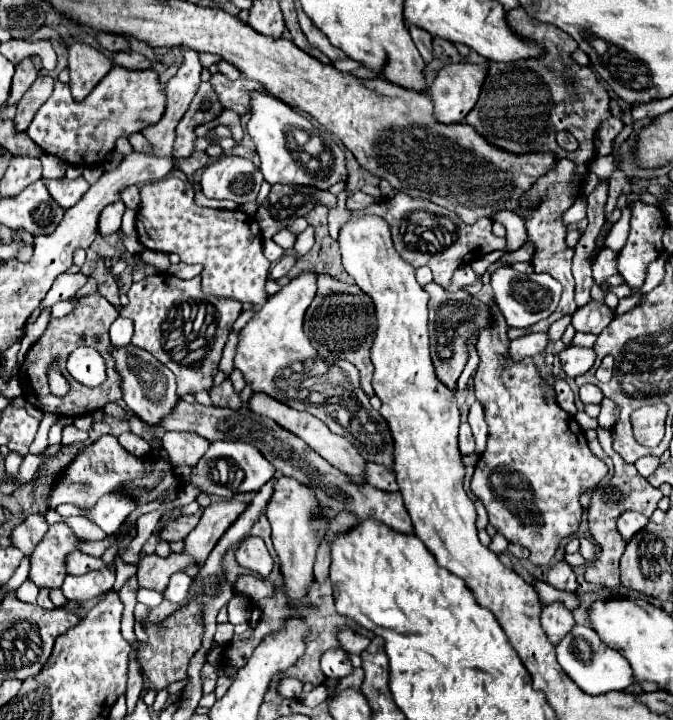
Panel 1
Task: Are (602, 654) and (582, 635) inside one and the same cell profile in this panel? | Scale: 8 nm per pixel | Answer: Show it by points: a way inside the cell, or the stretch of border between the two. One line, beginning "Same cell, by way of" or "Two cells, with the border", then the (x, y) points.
Same cell, by way of (595, 645)

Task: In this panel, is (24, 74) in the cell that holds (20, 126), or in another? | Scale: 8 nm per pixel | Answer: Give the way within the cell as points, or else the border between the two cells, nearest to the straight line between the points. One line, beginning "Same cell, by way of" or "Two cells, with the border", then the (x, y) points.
Two cells, with the border (16, 105), (38, 77)

